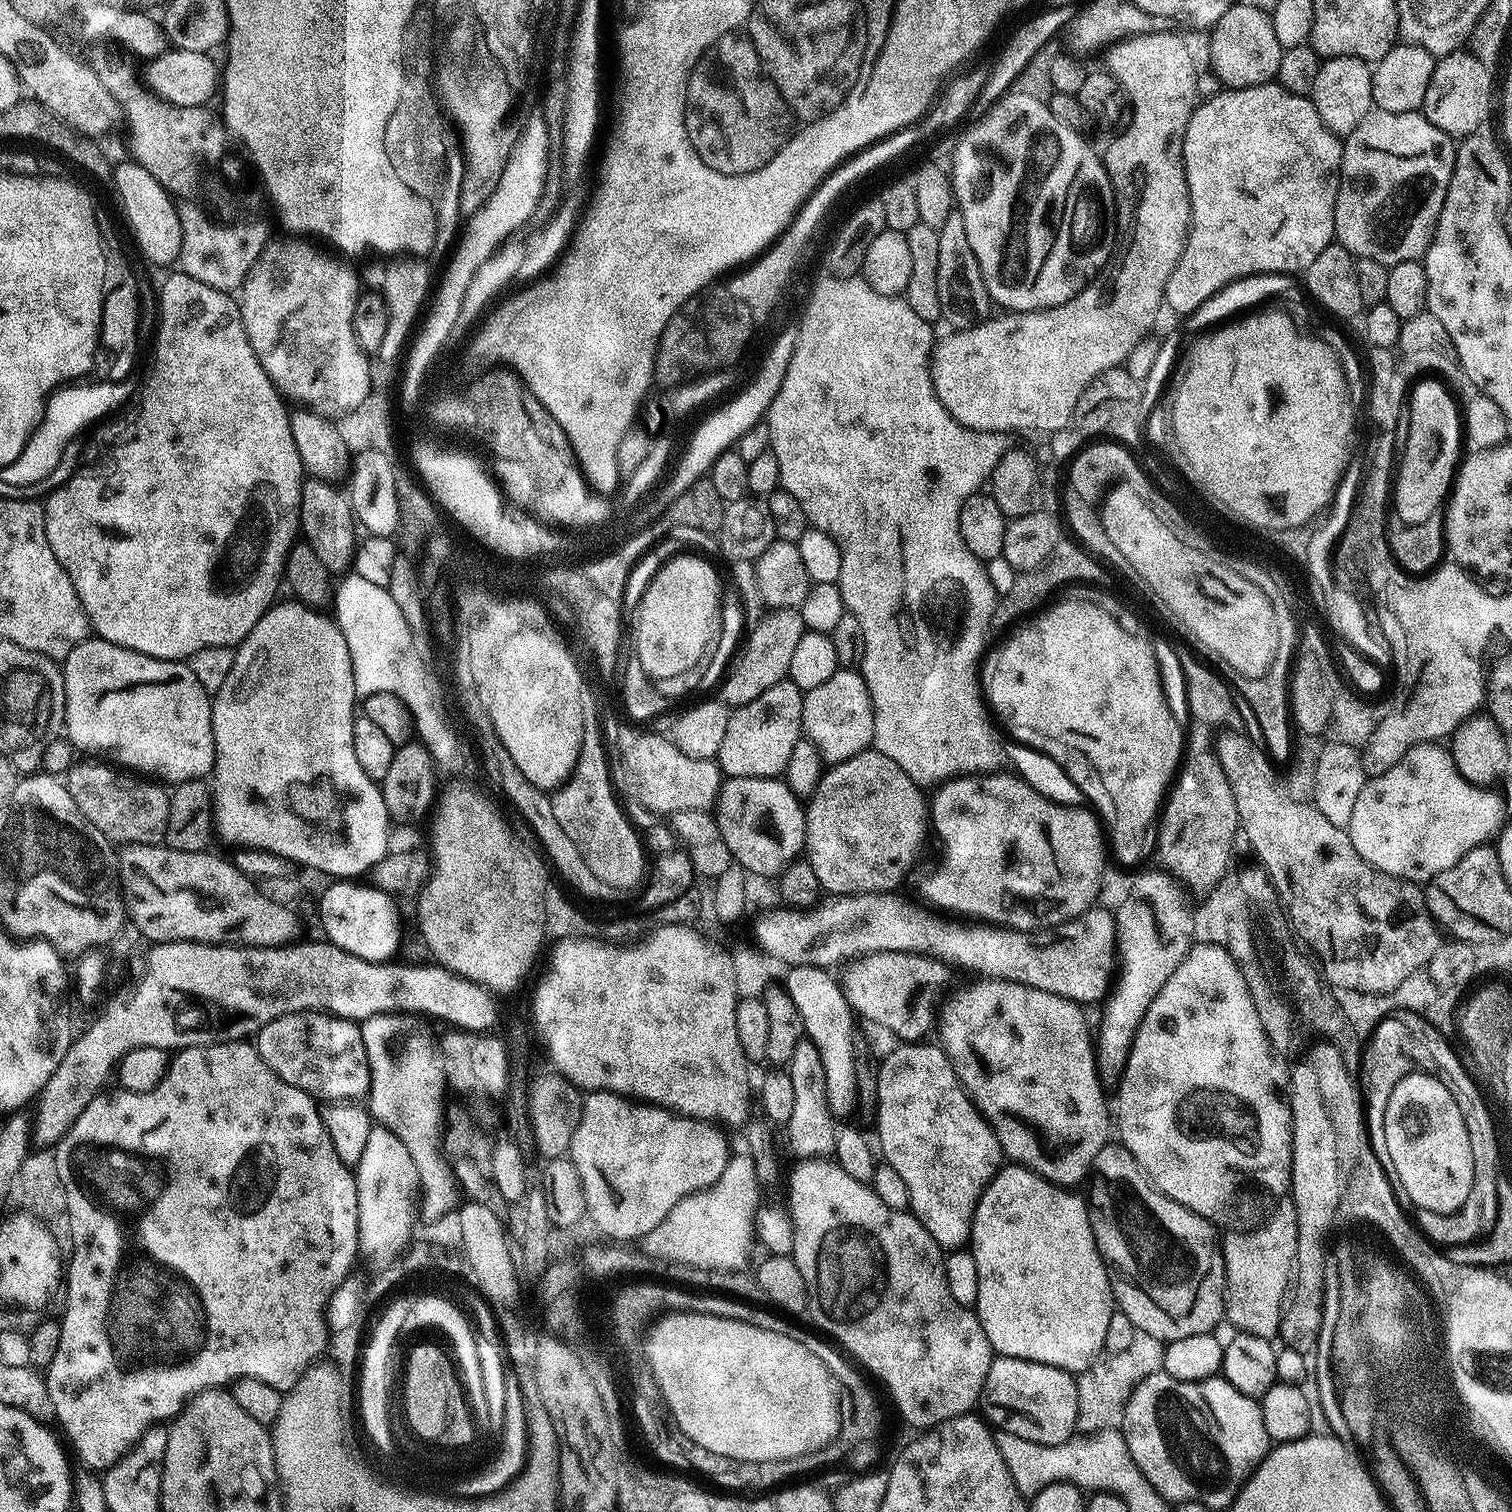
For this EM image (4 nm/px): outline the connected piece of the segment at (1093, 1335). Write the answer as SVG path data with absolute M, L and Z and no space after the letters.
M1023 1166L1001 1167L997 1171L996 1177L986 1186L986 1190L976 1207L976 1213L972 1219L970 1251L974 1258L974 1266L978 1266L978 1298L974 1305L974 1311L980 1320L982 1330L986 1330L986 1338L990 1342L993 1353L996 1356L1022 1358L1030 1362L1060 1368L1063 1372L1079 1374L1085 1372L1093 1364L1097 1356L1104 1351L1106 1330L1116 1308L1116 1299L1112 1296L1110 1278L1106 1274L1106 1266L1102 1262L1100 1251L1094 1242L1094 1230L1090 1226L1088 1205L1085 1197L1083 1195L1075 1196L1072 1192L1075 1191L1058 1184L1051 1184L1050 1181L1042 1179L1037 1172L1032 1172L1029 1168Z

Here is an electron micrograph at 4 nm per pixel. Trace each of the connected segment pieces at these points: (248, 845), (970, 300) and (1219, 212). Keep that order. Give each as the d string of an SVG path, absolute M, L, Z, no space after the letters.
M291 602L292 604L273 603L265 616L258 622L258 626L254 626L254 630L250 630L250 634L235 649L232 665L230 666L230 674L226 674L226 682L222 682L222 686L211 697L212 702L212 729L214 730L214 746L216 747L216 765L212 767L210 777L210 787L212 789L212 815L214 817L214 832L217 837L220 836L228 844L233 844L236 850L255 850L257 852L269 852L270 854L282 854L289 858L294 858L297 865L300 864L320 864L320 868L326 875L332 876L328 878L360 878L378 863L382 857L390 851L388 845L388 824L390 825L390 817L386 810L386 802L384 801L384 793L381 785L366 774L366 770L362 770L358 757L354 755L354 730L352 729L352 721L354 719L354 711L352 707L357 707L358 697L356 687L354 686L354 676L352 674L352 663L350 662L350 654L346 646L346 638L342 634L342 630L336 624L335 619L331 615L321 614L317 609L310 608L306 604L299 602Z
M953 210L950 218L942 222L938 230L938 306L943 323L952 325L953 329L970 328L989 319L991 306L994 303L988 293L978 258L970 250L970 238L966 238L966 222L962 222L959 210Z
M1278 82L1249 88L1224 88L1214 98L1197 103L1184 135L1184 173L1190 194L1192 224L1188 228L1188 241L1182 250L1182 258L1178 258L1178 266L1174 266L1170 282L1166 282L1164 302L1167 311L1177 312L1180 318L1187 318L1216 291L1222 290L1232 280L1242 279L1244 276L1256 273L1303 273L1310 266L1310 262L1314 262L1314 258L1318 258L1318 254L1322 254L1322 250L1326 250L1326 246L1333 243L1336 234L1334 206L1340 189L1340 163L1343 153L1341 137L1329 130L1326 122L1322 122L1311 98L1294 94Z

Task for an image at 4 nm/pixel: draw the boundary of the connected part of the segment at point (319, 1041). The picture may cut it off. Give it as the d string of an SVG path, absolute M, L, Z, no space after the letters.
M311 1011L286 1014L282 1018L274 1018L274 1022L260 1029L254 1037L254 1043L262 1062L282 1078L282 1082L290 1082L290 1086L298 1086L298 1090L307 1092L309 1096L320 1102L360 1102L371 1091L370 1062L366 1054L366 1042L362 1042L360 1024L355 1020L347 1020L342 1016L333 1016L331 1012Z

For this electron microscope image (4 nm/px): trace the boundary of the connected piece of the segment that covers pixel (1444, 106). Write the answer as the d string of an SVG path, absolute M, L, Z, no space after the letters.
M1457 50L1451 52L1449 56L1441 56L1437 59L1436 69L1430 78L1430 86L1426 86L1426 98L1422 114L1438 130L1442 130L1447 136L1453 138L1463 138L1472 135L1473 132L1479 132L1485 127L1484 119L1488 116L1492 104L1494 108L1494 88L1492 92L1493 73L1483 64L1478 62L1478 58L1472 56L1471 51Z

